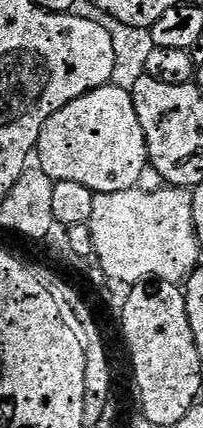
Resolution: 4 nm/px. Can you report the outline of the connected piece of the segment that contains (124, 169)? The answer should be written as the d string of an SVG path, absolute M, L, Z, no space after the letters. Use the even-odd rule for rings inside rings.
M109 83L74 99L74 103L66 103L62 111L58 111L42 127L38 146L38 167L53 181L69 181L80 184L89 192L108 193L135 189L141 184L140 176L149 168L148 148L142 127L138 123L138 115L134 111L132 94L127 88L119 89L116 83Z

